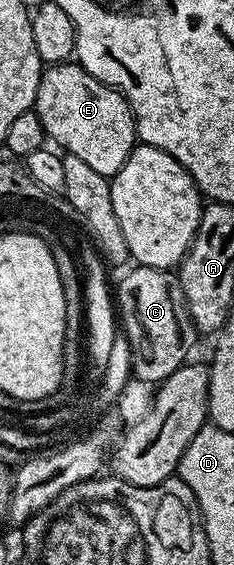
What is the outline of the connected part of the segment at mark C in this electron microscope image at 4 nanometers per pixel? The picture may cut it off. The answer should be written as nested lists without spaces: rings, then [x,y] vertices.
[[[134,266],[131,269],[131,272],[119,282],[118,292],[116,288],[116,312],[120,317],[121,331],[125,333],[130,343],[130,370],[133,379],[138,379],[142,384],[157,386],[168,378],[168,374],[172,374],[180,365],[187,363],[186,352],[193,350],[196,333],[186,309],[184,290],[173,271],[141,266]]]

